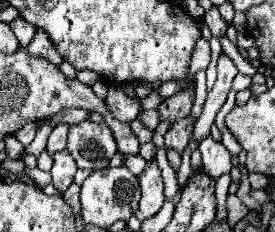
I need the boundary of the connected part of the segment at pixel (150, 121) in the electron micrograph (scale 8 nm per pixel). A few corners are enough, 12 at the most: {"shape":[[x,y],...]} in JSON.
{"shape":[[155,109],[144,110],[138,119],[150,130],[160,123]]}

